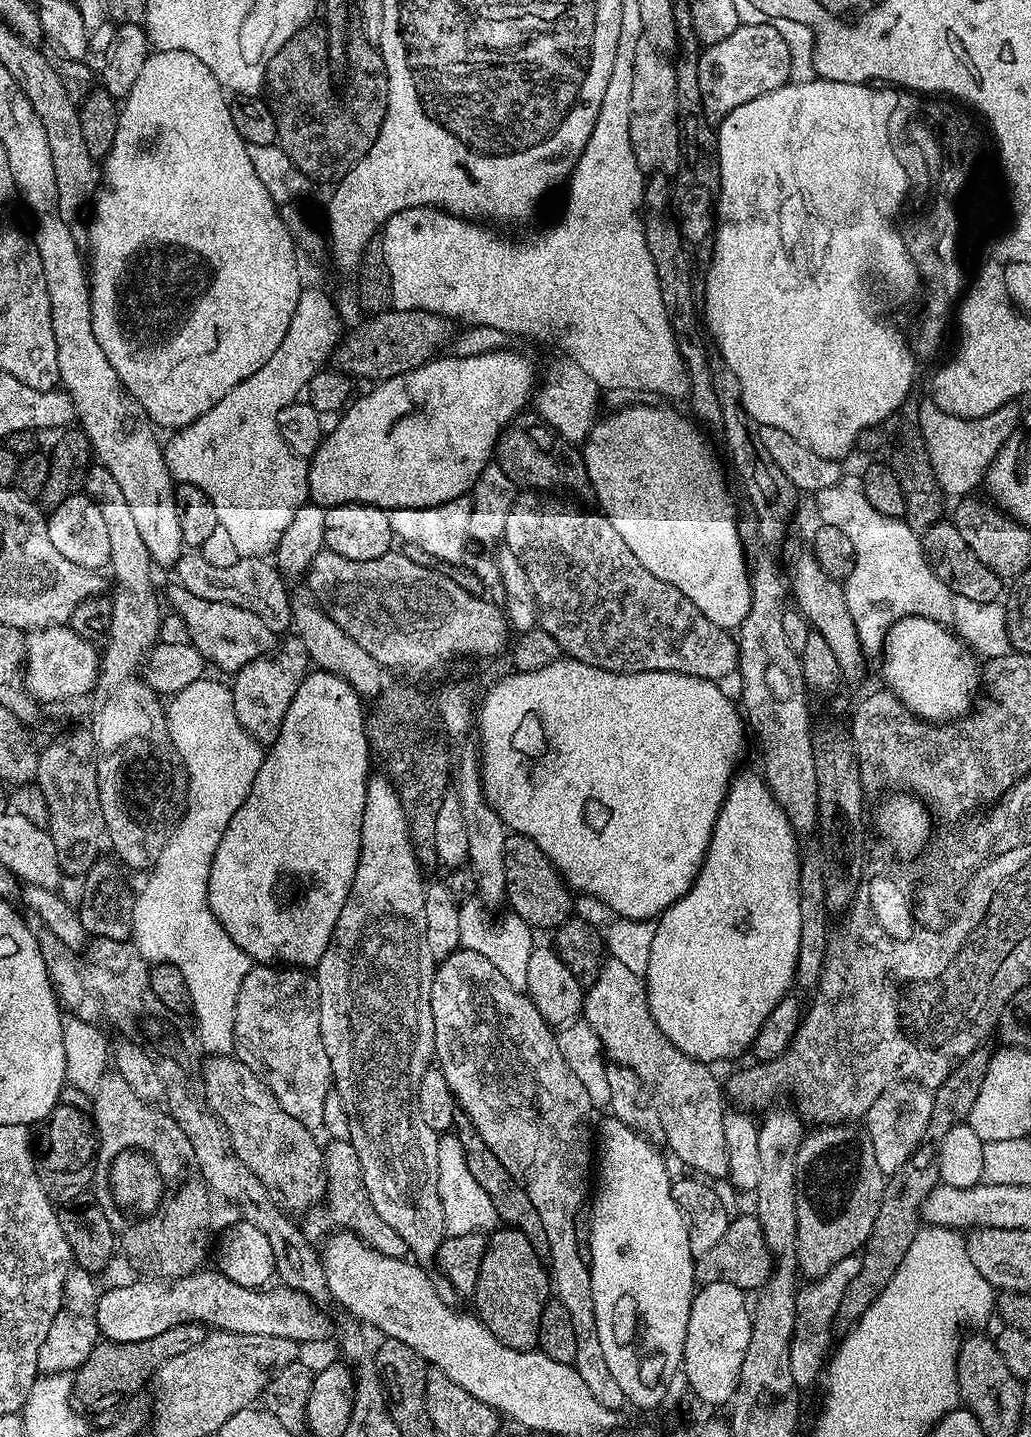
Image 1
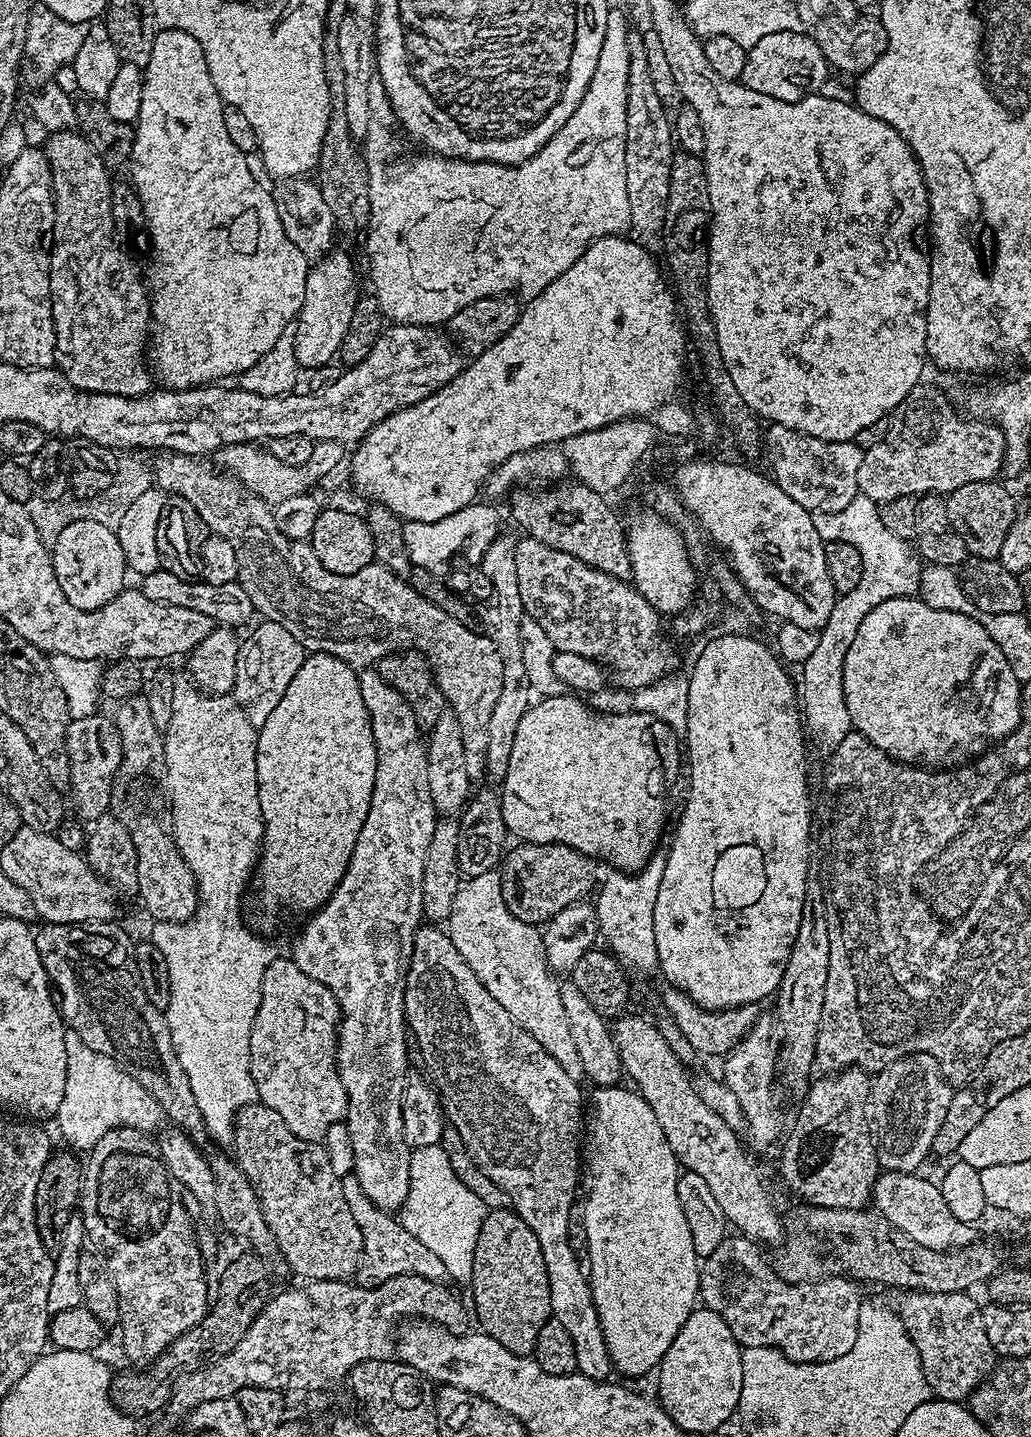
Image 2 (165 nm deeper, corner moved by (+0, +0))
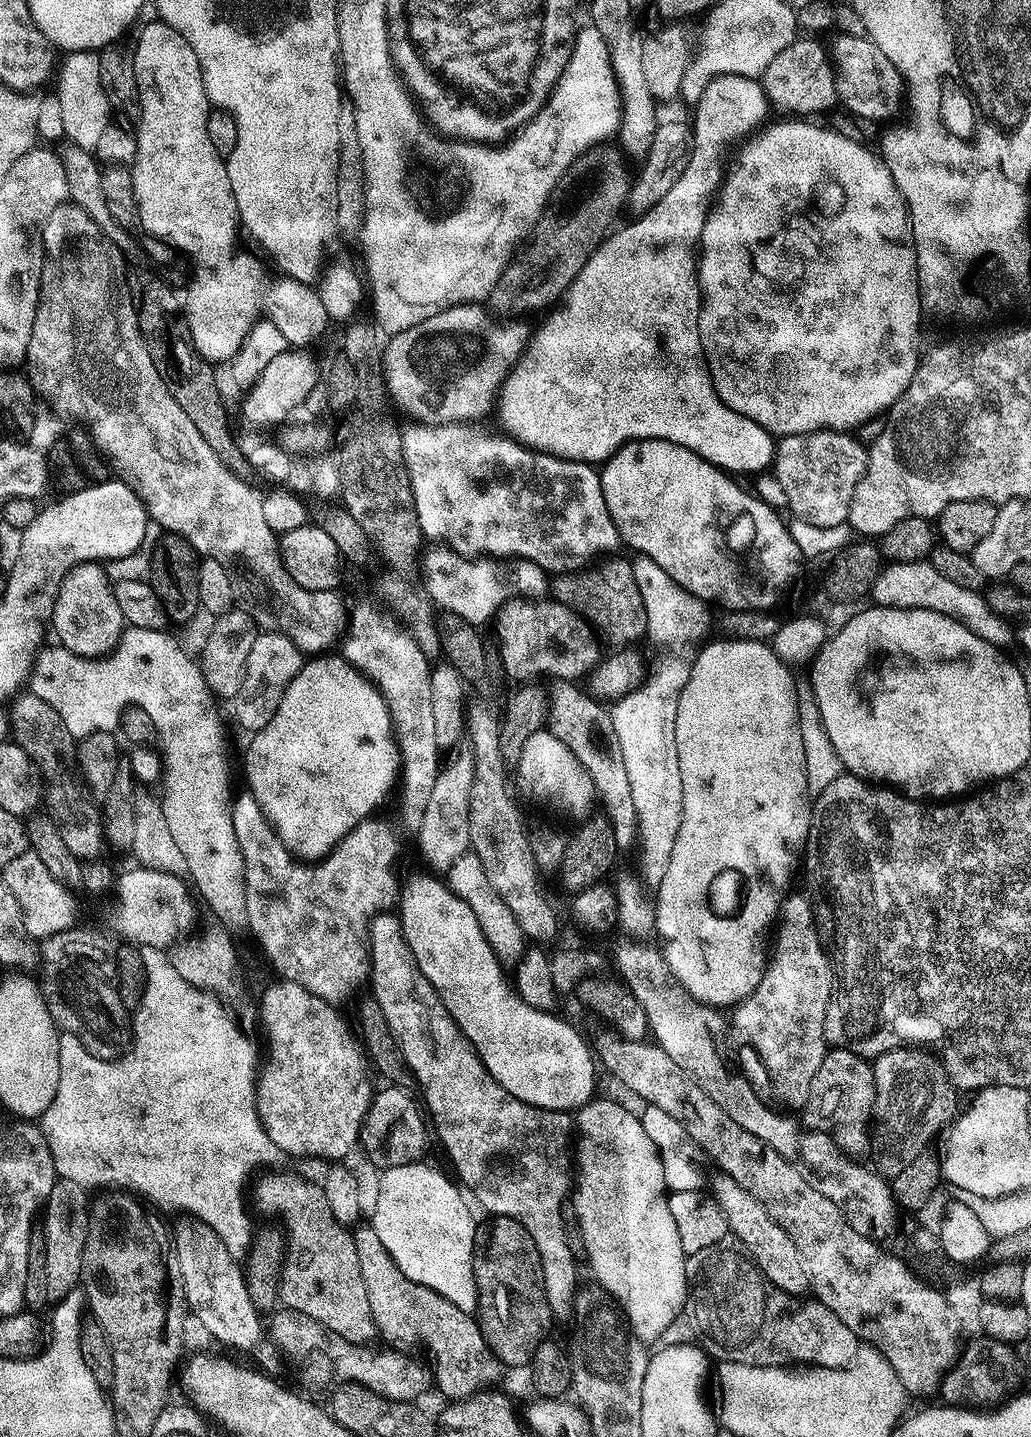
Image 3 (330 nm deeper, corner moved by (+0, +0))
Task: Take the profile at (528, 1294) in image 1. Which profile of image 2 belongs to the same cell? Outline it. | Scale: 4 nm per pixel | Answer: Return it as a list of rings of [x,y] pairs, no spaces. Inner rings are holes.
[[[511,1207],[485,1211],[482,1230],[478,1230],[478,1242],[474,1246],[472,1267],[472,1308],[476,1311],[479,1331],[485,1332],[494,1342],[502,1342],[506,1350],[519,1356],[531,1356],[538,1342],[538,1330],[552,1316],[550,1302],[550,1278],[546,1274],[546,1262],[542,1258],[542,1246],[538,1246],[538,1234],[526,1226],[526,1222]]]

